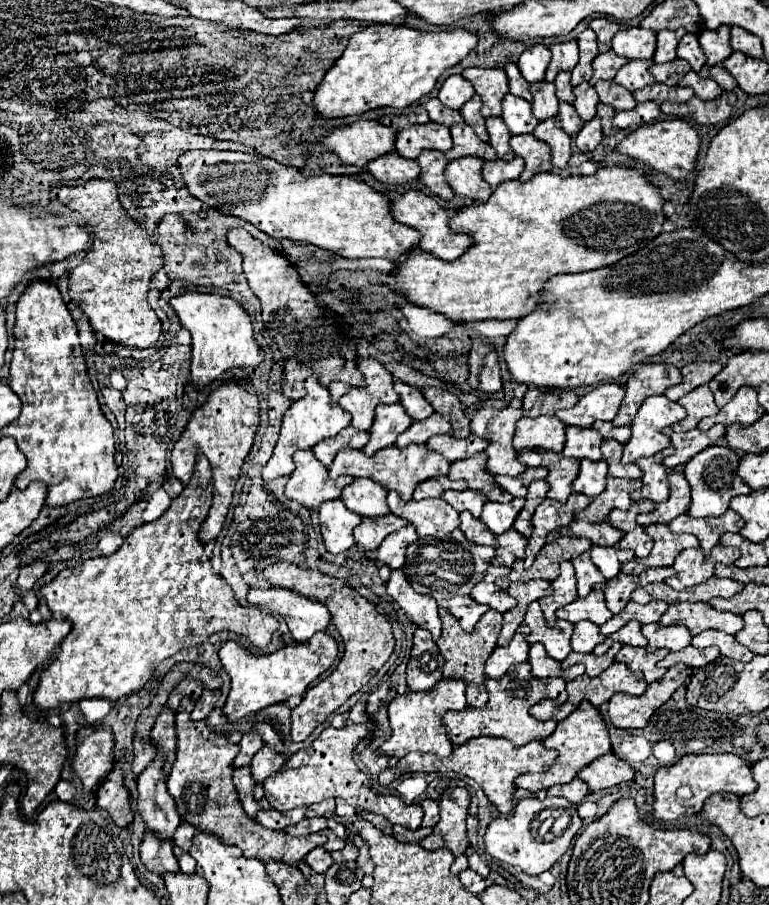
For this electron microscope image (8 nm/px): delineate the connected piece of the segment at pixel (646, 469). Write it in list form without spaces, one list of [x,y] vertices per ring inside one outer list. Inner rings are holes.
[[[665,448],[661,452],[657,452],[655,456],[647,456],[647,458],[639,458],[635,464],[643,470],[643,488],[639,492],[635,492],[631,498],[633,500],[643,500],[649,498],[653,502],[663,502],[669,498],[669,482],[667,482],[667,468],[661,464],[661,460],[671,454],[673,448]]]

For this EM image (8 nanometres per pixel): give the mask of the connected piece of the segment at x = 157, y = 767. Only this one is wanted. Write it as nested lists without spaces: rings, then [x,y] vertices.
[[[157,754],[155,760],[139,774],[137,812],[143,816],[147,830],[155,832],[163,840],[173,840],[175,828],[179,826],[179,814],[175,810],[175,800],[167,792],[161,766],[163,758]]]

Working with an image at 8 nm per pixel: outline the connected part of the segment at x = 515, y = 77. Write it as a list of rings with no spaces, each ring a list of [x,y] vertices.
[[[507,64],[505,66],[505,72],[507,72],[507,78],[509,78],[509,92],[515,94],[515,96],[521,96],[525,100],[531,100],[531,94],[529,94],[529,82],[521,76],[517,64]]]

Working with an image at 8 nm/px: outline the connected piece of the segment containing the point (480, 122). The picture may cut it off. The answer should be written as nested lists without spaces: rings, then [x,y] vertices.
[[[475,94],[469,102],[463,104],[461,116],[463,116],[463,120],[475,130],[475,134],[477,134],[483,142],[487,142],[487,140],[489,140],[489,134],[487,134],[487,130],[485,130],[485,118],[479,114],[479,108],[481,108],[481,98]]]

